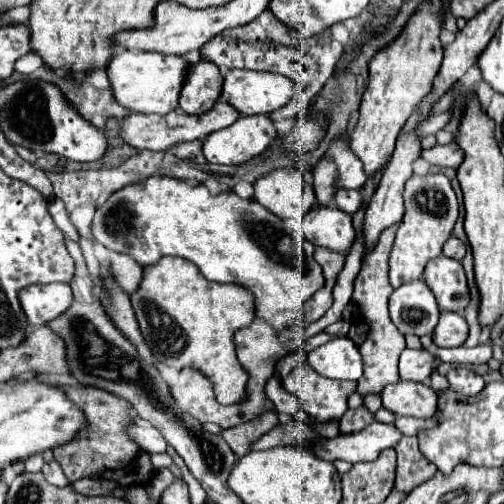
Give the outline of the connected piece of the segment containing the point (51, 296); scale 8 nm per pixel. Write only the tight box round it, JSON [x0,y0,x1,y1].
[19,283,73,327]

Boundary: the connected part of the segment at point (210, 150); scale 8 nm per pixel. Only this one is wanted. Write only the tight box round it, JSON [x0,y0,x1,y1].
[203,115,275,165]

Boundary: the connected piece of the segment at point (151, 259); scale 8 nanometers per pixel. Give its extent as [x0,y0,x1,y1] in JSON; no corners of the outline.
[93,177,325,331]

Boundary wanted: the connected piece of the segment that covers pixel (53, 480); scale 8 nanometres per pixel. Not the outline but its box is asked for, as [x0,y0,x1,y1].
[43,461,67,487]

